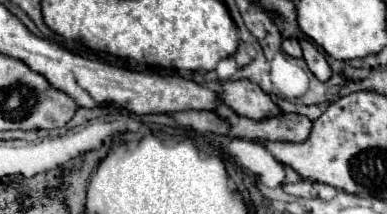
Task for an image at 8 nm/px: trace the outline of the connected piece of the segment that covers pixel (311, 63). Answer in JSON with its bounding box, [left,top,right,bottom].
[300,41,330,81]

